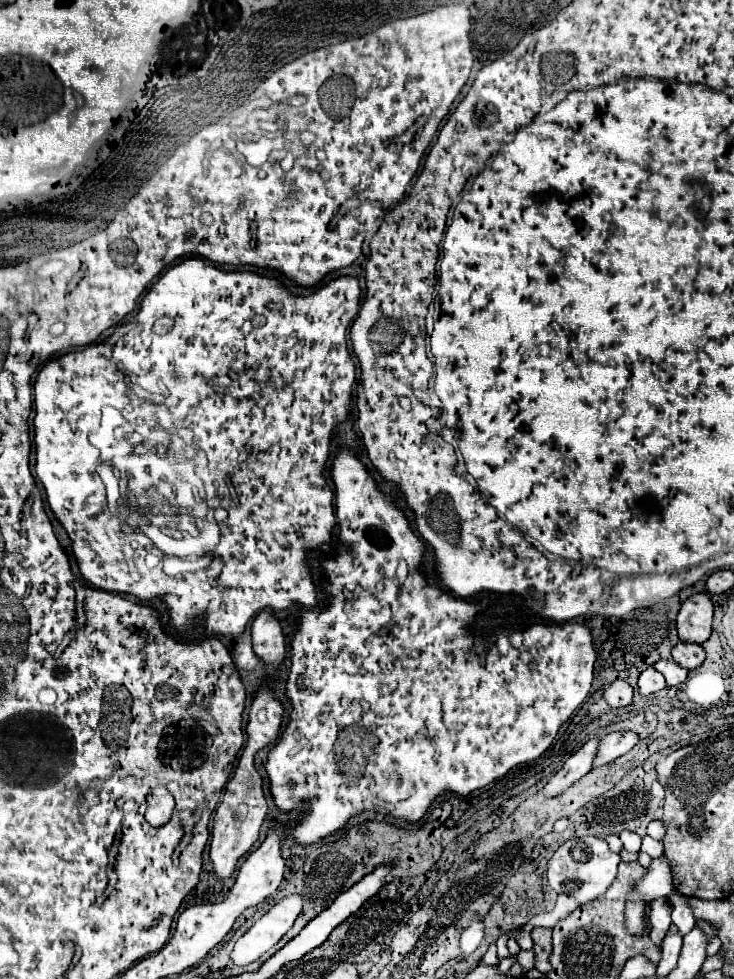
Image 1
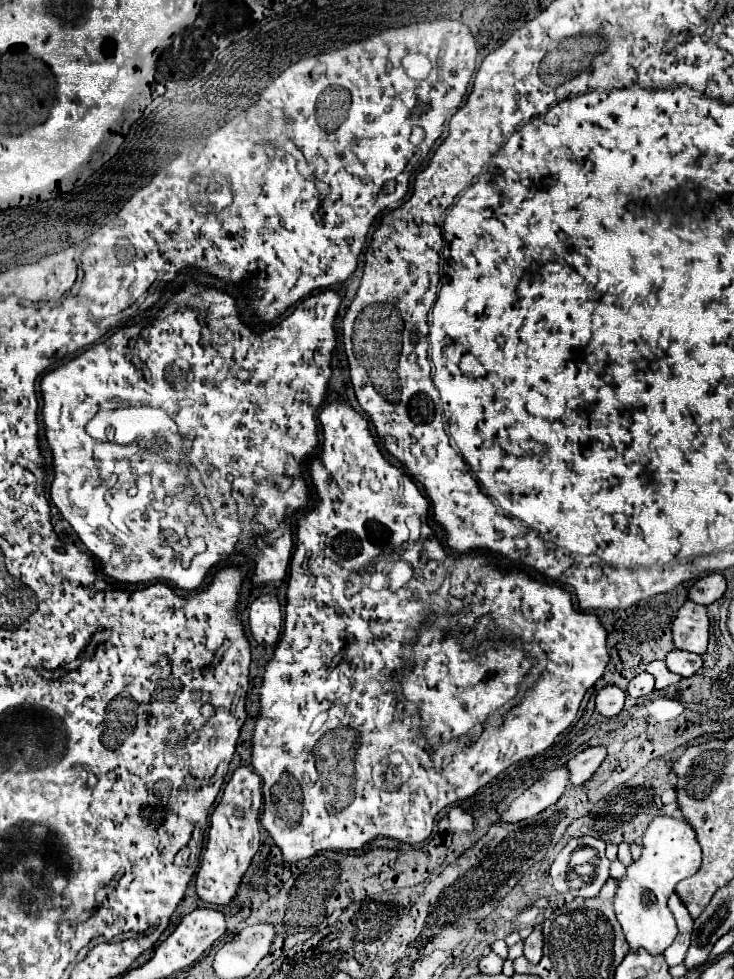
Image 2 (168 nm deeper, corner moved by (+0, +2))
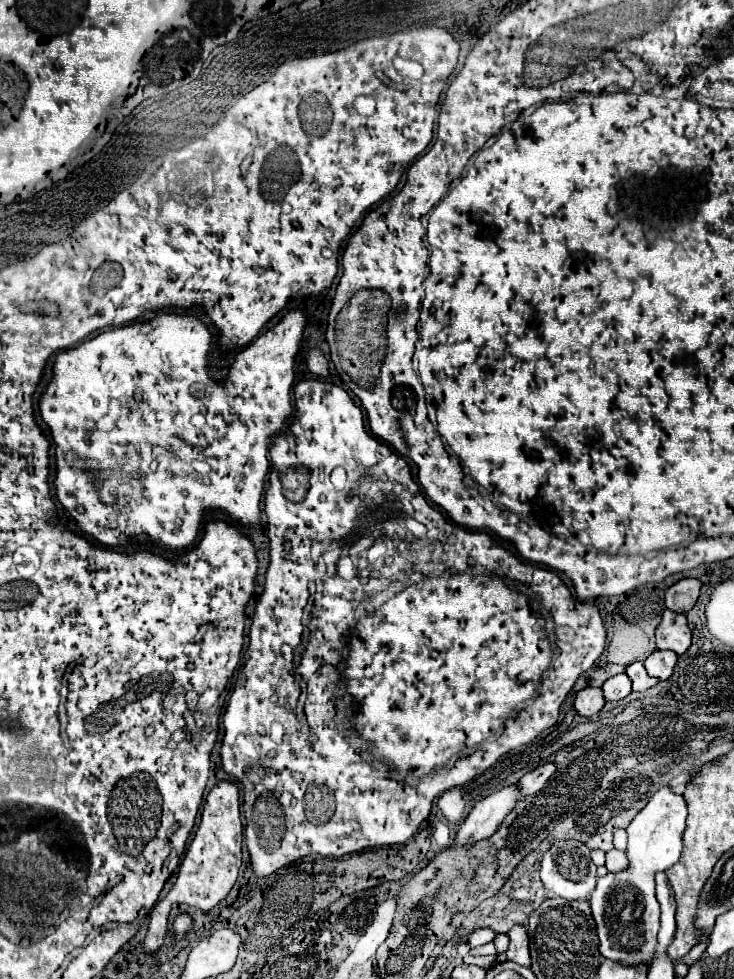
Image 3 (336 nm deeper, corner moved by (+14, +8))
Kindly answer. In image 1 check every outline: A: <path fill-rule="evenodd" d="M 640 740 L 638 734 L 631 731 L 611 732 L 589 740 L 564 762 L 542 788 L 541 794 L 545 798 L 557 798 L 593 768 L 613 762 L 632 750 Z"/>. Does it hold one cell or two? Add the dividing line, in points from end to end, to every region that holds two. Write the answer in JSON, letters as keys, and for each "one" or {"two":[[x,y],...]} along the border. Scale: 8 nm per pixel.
{"A":{"two":[[600,737],[597,741],[596,754],[592,761],[593,767]]}}

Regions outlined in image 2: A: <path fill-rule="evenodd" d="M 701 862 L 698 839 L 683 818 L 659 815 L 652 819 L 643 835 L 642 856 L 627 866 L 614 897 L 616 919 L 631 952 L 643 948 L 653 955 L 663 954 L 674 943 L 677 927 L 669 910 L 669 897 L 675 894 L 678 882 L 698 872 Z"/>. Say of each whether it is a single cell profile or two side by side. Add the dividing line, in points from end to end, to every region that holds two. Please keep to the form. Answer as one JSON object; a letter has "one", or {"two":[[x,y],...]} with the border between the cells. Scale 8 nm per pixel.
{"A":"one"}

